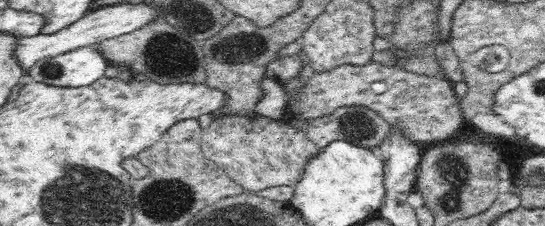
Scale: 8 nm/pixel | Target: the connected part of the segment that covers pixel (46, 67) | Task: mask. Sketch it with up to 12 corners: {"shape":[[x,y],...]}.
{"shape":[[80,47],[30,67],[32,81],[82,87],[110,65]]}

